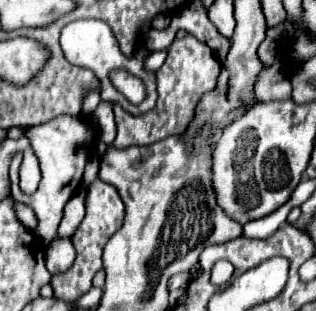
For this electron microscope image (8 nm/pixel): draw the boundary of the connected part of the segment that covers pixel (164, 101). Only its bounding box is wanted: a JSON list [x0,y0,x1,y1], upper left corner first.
[114,35,222,147]

